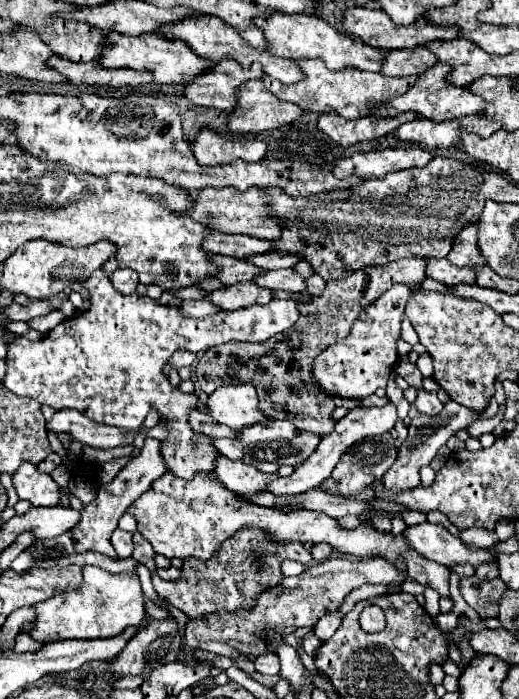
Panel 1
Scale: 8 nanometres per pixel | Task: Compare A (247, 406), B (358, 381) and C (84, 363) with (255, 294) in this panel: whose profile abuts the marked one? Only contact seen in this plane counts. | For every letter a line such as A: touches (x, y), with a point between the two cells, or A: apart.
A: apart
B: apart
C: touches (245, 306)

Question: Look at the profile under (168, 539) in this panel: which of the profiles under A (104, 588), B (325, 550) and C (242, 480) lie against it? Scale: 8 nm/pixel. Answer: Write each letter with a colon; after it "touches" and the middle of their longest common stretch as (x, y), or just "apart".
A: apart
B: touches (325, 543)
C: touches (228, 487)

